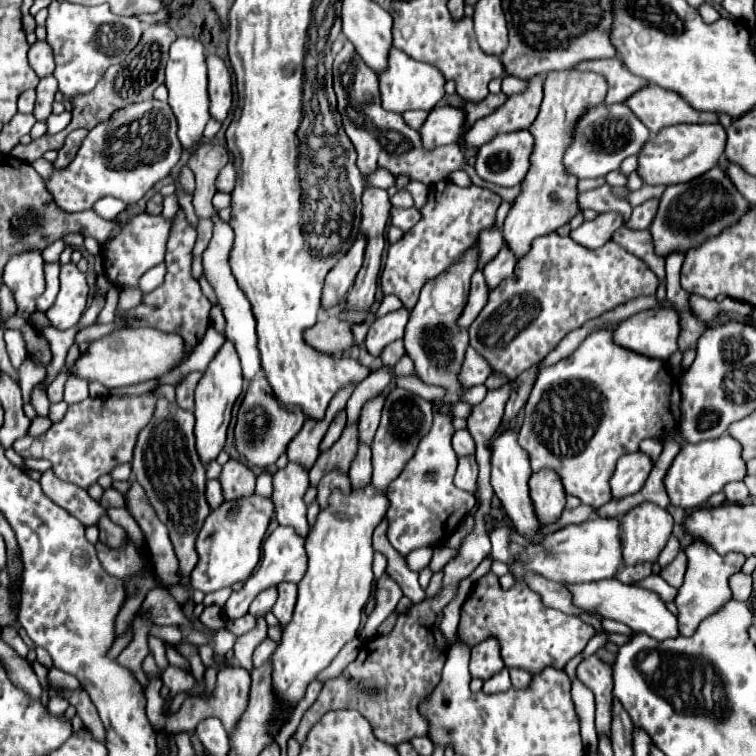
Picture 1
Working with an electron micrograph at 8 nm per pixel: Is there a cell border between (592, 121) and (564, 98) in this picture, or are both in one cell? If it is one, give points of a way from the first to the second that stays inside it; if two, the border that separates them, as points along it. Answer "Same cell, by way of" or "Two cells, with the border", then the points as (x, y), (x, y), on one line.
Two cells, with the border (579, 180), (575, 178), (575, 175), (568, 173), (563, 158), (569, 144), (572, 144), (581, 116), (584, 116), (589, 108), (597, 107), (605, 102)

